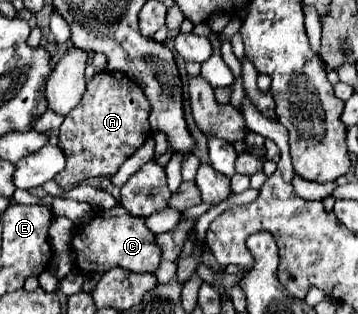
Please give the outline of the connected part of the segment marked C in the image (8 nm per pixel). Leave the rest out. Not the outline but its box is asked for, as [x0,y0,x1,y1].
[71,205,161,273]

